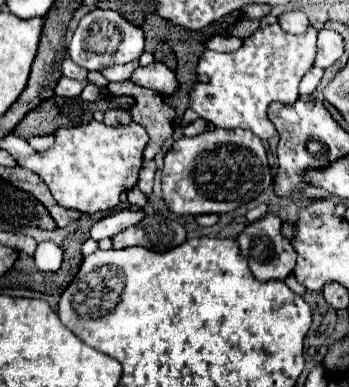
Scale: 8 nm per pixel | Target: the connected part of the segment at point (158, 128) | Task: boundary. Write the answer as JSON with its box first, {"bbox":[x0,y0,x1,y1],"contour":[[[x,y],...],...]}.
{"bbox":[107,80,175,160],"contour":[[[131,80],[125,82],[109,82],[107,92],[111,96],[129,94],[135,98],[135,106],[129,110],[133,120],[141,124],[149,134],[149,144],[143,152],[145,160],[153,160],[153,156],[161,150],[163,142],[173,134],[173,118],[175,110],[163,102],[163,96],[155,90],[147,90],[143,86],[133,84]]]}

